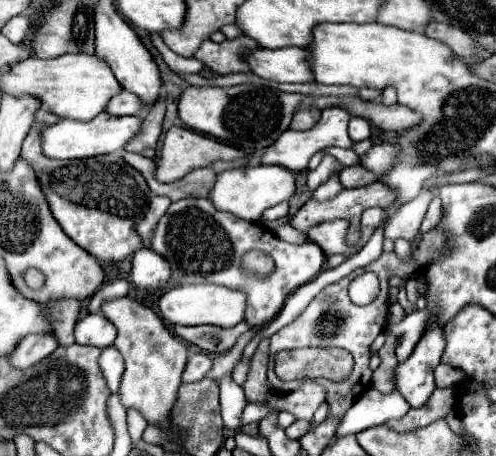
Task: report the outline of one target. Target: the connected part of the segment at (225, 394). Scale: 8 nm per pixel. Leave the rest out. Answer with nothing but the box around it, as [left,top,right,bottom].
[220,378,246,430]

